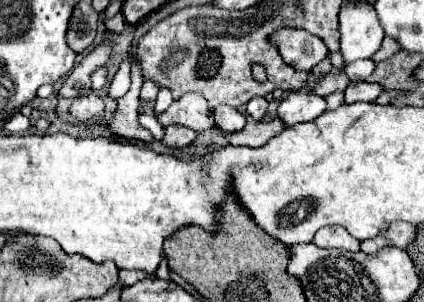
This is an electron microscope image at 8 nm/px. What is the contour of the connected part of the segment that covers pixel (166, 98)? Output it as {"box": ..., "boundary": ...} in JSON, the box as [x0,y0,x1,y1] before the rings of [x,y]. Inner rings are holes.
{"box":[155,89,173,113],"boundary":[[[159,89],[159,95],[157,95],[157,103],[155,103],[155,113],[163,113],[173,101],[173,95],[165,89]]]}

